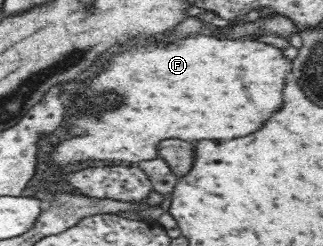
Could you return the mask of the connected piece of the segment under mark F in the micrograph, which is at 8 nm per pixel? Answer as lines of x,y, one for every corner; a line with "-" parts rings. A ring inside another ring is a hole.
202,33
187,39
177,39
169,45
151,43
141,51
131,51
115,59
111,67
105,67
93,83
85,89
83,95
97,95
103,91
121,93
125,105
117,111
105,113
99,121
89,119
79,113
83,109
83,101
79,103
77,115
69,121
73,135
93,135
107,139
107,159
117,159
135,165
141,160
157,158
157,146
163,139
185,139
185,141
201,141
201,139
237,139
261,129
261,125
281,109
281,91
285,87
285,77
291,73
291,59
283,55
281,49
273,45
265,45
259,40
217,39
217,36
207,36
-
133,141
143,145
135,147

